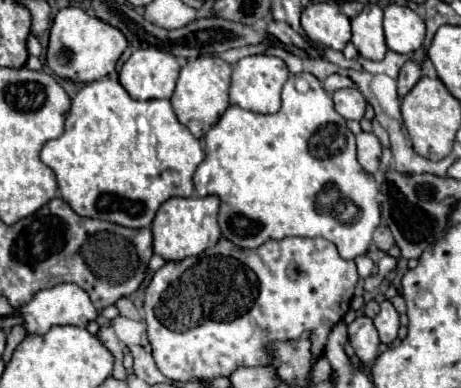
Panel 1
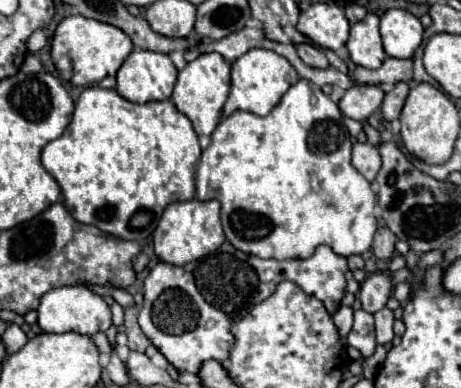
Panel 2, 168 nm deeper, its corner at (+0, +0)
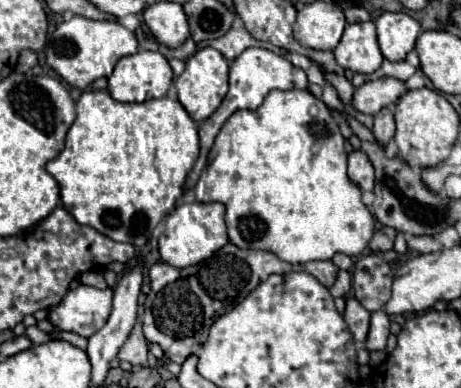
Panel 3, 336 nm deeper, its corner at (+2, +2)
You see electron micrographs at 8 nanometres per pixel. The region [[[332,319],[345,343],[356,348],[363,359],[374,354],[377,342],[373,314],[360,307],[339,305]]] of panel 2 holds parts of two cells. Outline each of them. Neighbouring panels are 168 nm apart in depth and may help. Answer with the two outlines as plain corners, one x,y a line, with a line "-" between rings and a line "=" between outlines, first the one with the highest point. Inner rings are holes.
339,305
334,315
332,315
334,324
336,324
340,336
344,339
350,333
350,329
353,326
353,311
354,307
=
360,307
354,308
353,326
350,333
346,335
345,343
356,348
363,359
371,357
377,346
374,315

